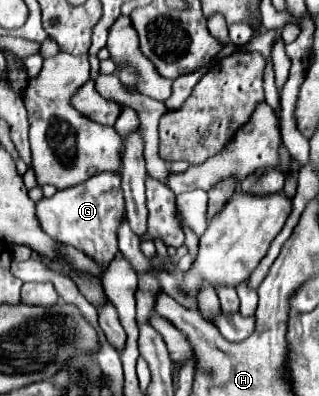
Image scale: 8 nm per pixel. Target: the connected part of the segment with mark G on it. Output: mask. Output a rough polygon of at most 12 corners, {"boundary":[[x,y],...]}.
{"boundary":[[117,172],[35,204],[45,234],[99,266],[125,216]]}

